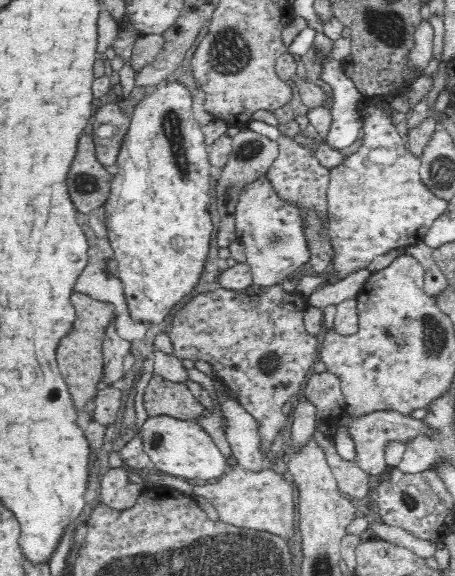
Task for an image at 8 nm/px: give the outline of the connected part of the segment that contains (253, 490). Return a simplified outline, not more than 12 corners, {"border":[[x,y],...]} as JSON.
{"border":[[225,468],[192,486],[219,520],[295,536],[293,486],[272,469]]}

